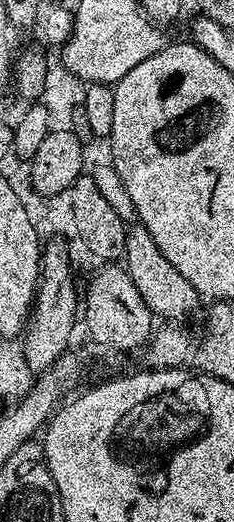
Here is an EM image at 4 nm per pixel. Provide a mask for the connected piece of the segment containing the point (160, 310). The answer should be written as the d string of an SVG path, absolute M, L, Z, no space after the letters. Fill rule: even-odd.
M135 223L128 228L121 261L129 279L133 279L133 284L137 286L141 299L145 299L145 303L156 318L167 317L163 319L179 323L182 322L179 321L182 317L189 316L201 304L201 298L193 283L189 283L189 279L185 279L185 275L181 275L181 271L177 271L177 267L173 267L173 263L169 263L165 255L161 255L161 247L153 243L153 235L149 235L143 224Z

